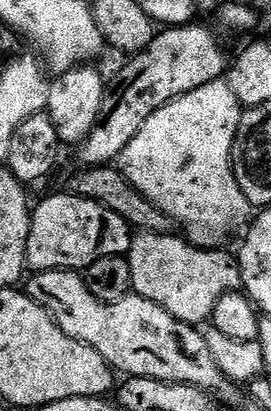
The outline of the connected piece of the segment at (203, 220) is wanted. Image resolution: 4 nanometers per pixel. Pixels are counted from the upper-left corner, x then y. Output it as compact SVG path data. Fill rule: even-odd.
M222 78L216 80L207 86L203 86L199 90L191 90L191 94L183 94L179 98L175 98L170 104L164 104L160 112L151 114L151 118L147 118L147 122L143 122L139 134L135 134L135 138L131 138L131 142L127 142L127 146L119 157L120 171L124 172L127 179L135 186L135 190L139 190L148 200L152 200L153 205L163 214L167 214L170 221L177 223L178 220L178 222L185 227L185 232L183 231L184 239L194 244L196 248L204 248L206 250L220 249L222 245L224 245L221 243L223 243L236 228L242 227L241 229L244 229L254 215L254 205L250 204L249 199L243 194L243 190L239 190L239 182L233 173L233 143L235 142L237 127L241 121L242 111L243 105L235 98L228 79Z

